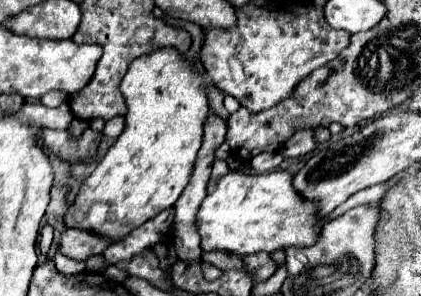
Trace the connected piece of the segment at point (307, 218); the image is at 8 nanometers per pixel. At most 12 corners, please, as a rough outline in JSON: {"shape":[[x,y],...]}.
{"shape":[[292,175],[210,179],[196,217],[204,251],[314,245],[316,203]]}

